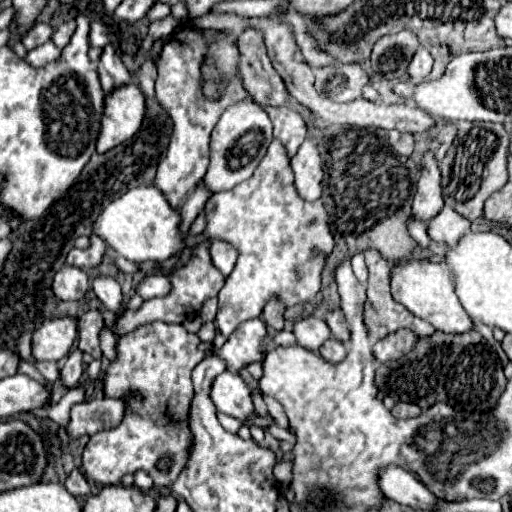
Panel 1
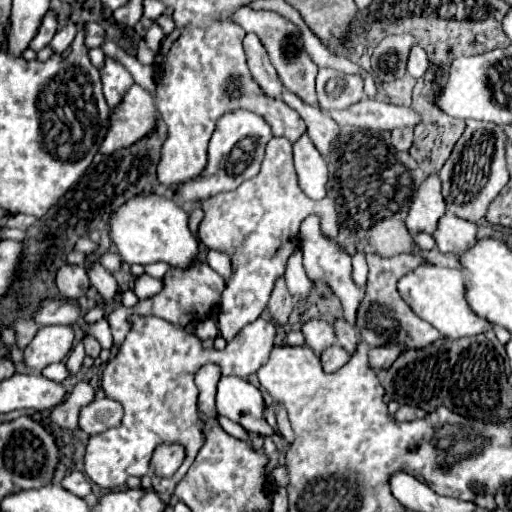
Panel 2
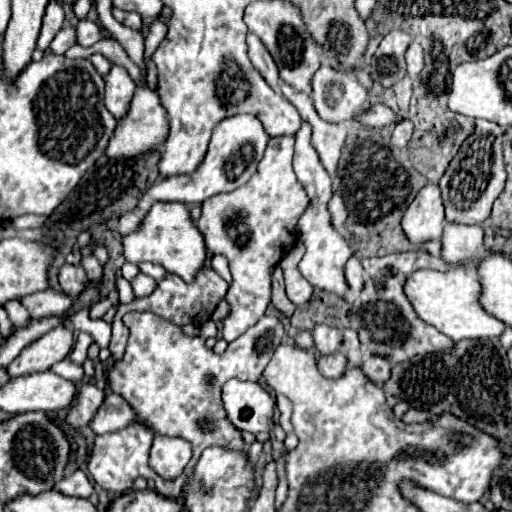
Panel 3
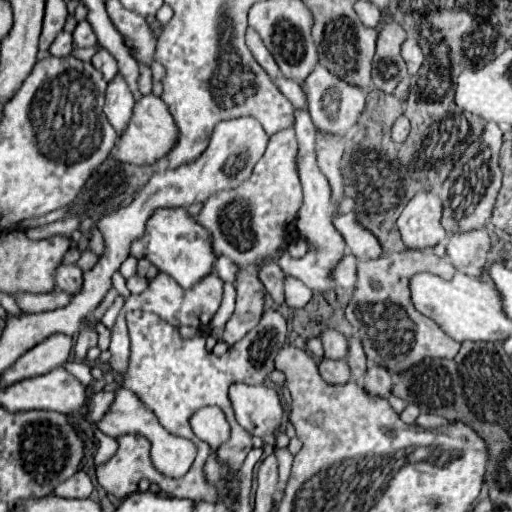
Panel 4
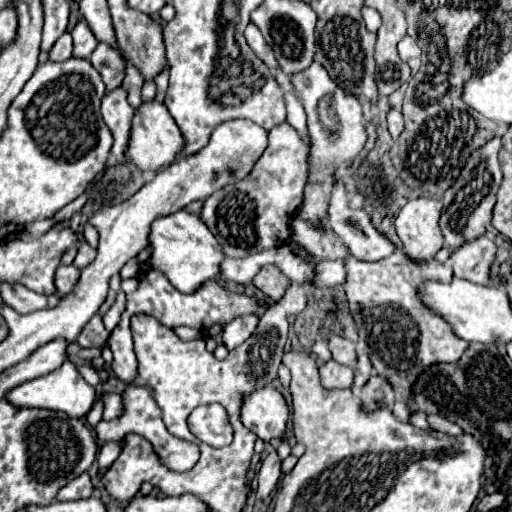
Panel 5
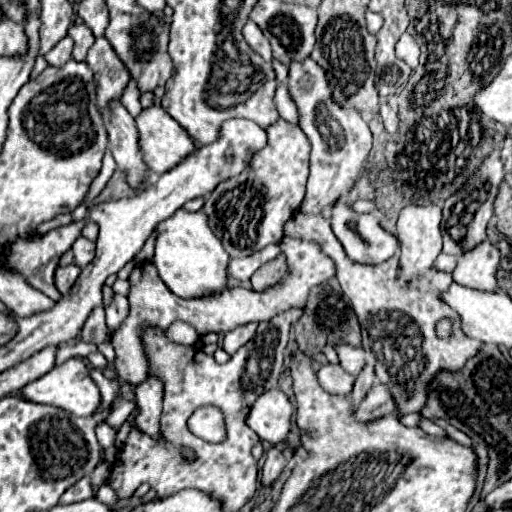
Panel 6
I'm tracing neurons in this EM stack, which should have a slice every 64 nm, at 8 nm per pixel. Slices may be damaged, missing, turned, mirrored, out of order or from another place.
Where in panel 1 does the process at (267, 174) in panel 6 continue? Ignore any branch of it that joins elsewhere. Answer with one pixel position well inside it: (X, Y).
(284, 242)

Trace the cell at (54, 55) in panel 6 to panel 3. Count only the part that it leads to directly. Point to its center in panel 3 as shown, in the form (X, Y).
(67, 37)

